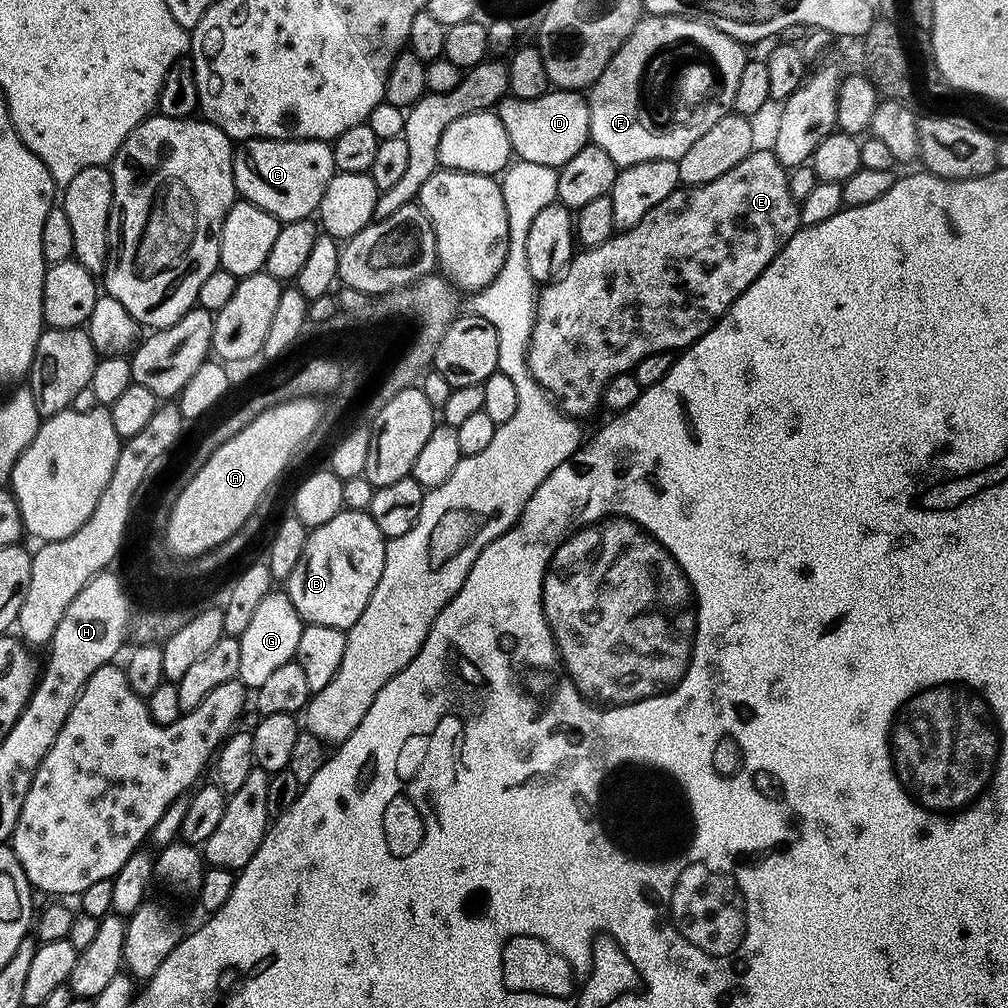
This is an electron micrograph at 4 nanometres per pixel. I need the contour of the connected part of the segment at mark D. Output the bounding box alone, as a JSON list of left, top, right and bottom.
[496,89,589,169]

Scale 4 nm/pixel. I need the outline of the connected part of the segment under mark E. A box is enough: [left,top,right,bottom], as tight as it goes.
[527,147,801,418]

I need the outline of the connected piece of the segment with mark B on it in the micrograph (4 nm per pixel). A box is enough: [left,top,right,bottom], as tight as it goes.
[286,510,385,628]

